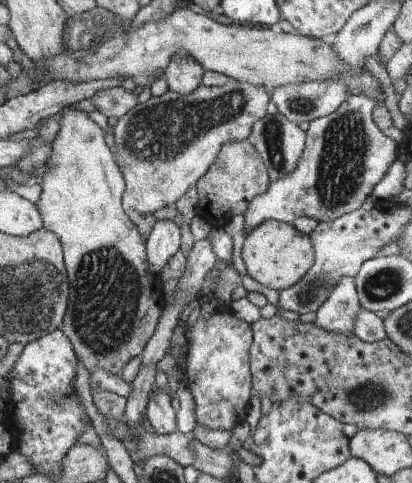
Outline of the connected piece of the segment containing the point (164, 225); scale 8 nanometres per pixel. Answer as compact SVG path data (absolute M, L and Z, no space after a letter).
M158 220L153 233L145 237L150 266L153 266L154 276L159 276L170 258L180 250L180 228L172 220Z

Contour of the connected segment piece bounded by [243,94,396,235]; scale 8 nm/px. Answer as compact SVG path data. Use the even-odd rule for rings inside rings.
M350 94L345 102L338 107L336 112L322 118L317 118L316 120L311 120L309 122L308 129L306 130L306 134L309 135L309 140L306 141L306 150L305 153L302 154L302 160L299 163L298 168L294 170L292 174L288 174L286 178L282 178L282 180L277 180L276 182L270 181L269 189L260 196L253 198L252 204L250 204L249 208L246 209L246 212L243 215L245 218L244 230L246 230L246 235L250 234L252 230L257 229L262 222L266 222L269 219L274 219L283 223L292 223L297 217L310 217L317 221L331 221L335 218L344 216L344 214L352 212L354 208L360 208L360 206L364 205L364 200L366 200L366 198L368 198L368 194L372 192L374 184L378 184L378 182L384 178L386 170L388 170L388 168L390 168L390 164L396 160L396 144L394 144L396 141L391 138L384 138L384 134L378 130L379 126L377 123L372 122L372 112L374 112L374 109L376 109L379 104L382 103L379 103L378 99L371 95Z

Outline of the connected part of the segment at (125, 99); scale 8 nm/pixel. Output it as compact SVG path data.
M120 86L94 94L91 101L94 108L107 118L110 118L110 116L119 118L137 105L138 97L132 91Z

